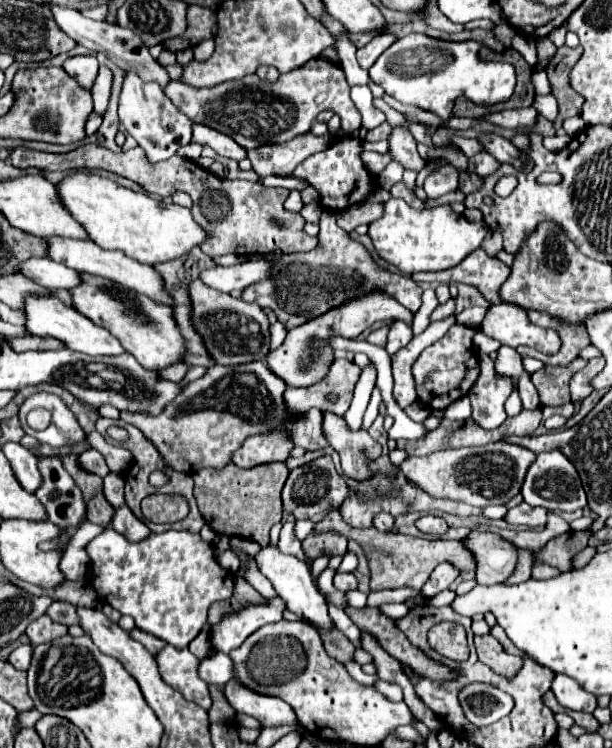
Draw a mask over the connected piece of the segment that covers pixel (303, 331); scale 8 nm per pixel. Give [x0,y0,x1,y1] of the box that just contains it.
[266,291,412,387]

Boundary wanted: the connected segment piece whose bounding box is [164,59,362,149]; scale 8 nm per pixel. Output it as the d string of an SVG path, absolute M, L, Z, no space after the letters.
M312 59L306 65L280 75L276 83L266 83L262 79L258 81L258 75L246 75L238 81L226 81L208 89L186 87L186 83L170 81L164 93L194 123L202 123L220 133L226 133L246 149L254 149L266 143L284 143L302 133L308 133L320 111L332 111L340 115L342 129L346 133L362 127L362 117L350 99L350 85L346 83L342 67L324 59Z

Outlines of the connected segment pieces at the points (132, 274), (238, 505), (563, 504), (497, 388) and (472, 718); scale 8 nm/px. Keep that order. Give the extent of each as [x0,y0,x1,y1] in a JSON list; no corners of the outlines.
[[48,237,174,307],[194,463,288,545],[520,451,588,511],[468,355,512,429],[460,683,514,727]]

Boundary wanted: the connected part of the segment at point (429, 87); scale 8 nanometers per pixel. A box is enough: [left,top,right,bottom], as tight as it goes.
[370,33,516,123]

